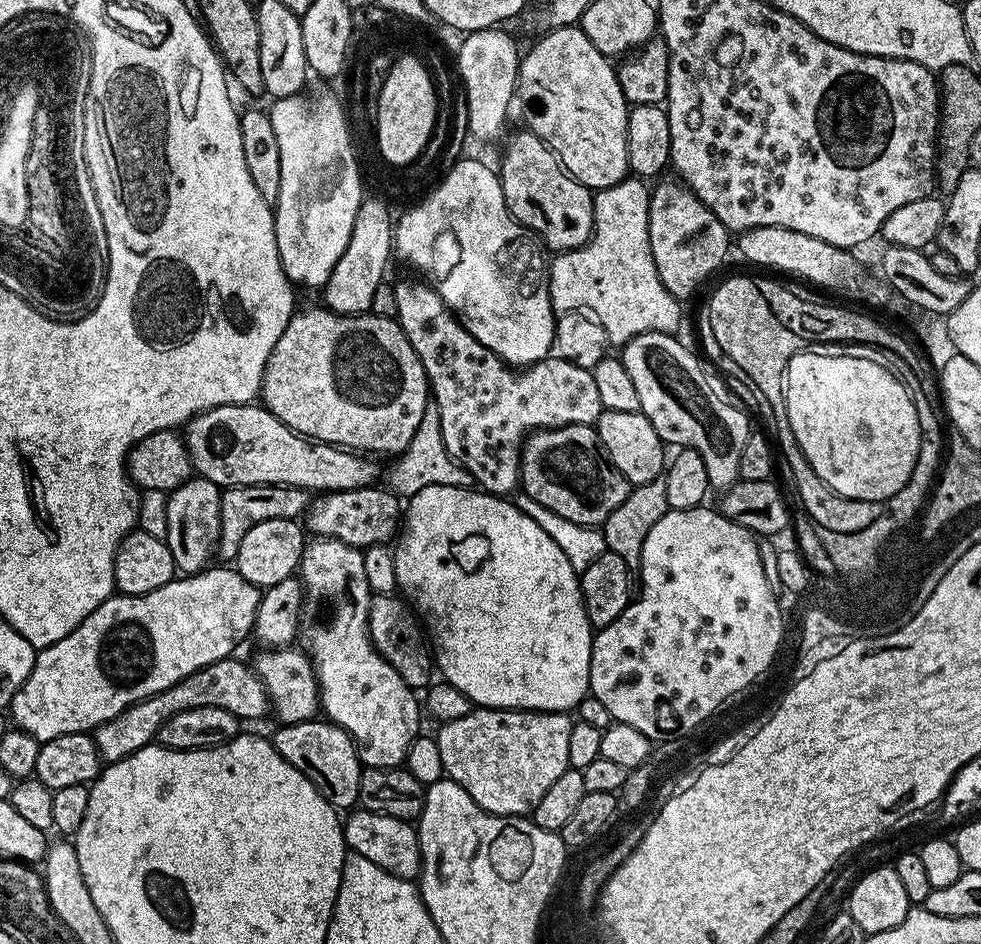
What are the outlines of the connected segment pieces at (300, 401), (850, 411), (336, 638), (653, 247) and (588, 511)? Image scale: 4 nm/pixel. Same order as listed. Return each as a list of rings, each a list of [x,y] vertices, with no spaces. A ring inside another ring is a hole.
[[[326,306],[297,311],[290,318],[278,346],[266,362],[260,396],[263,407],[273,412],[290,430],[313,442],[334,444],[337,448],[361,454],[381,452],[395,458],[410,446],[418,422],[430,403],[428,375],[424,372],[414,346],[395,319],[390,316],[338,316]]]
[[[801,350],[790,358],[784,370],[784,397],[790,430],[798,438],[802,454],[810,466],[838,494],[873,502],[886,502],[910,478],[918,458],[921,434],[918,414],[910,398],[905,381],[889,370],[879,359],[867,360],[864,356],[823,356],[823,351]]]
[[[316,538],[305,547],[298,569],[298,579],[302,585],[298,640],[316,670],[323,715],[348,732],[348,737],[356,743],[361,765],[364,768],[398,768],[407,761],[410,746],[421,735],[422,704],[417,693],[400,677],[398,670],[394,670],[394,666],[390,666],[390,662],[386,662],[386,658],[382,658],[372,645],[368,633],[368,611],[374,593],[366,582],[363,557],[361,549],[341,540]]]
[[[661,179],[657,188],[650,192],[648,229],[650,230],[650,250],[654,254],[654,266],[662,286],[670,290],[677,300],[687,301],[687,296],[696,292],[696,287],[707,276],[712,276],[720,268],[724,255],[728,252],[730,233],[716,215],[695,196],[687,184],[679,179]]]
[[[567,424],[561,428],[542,428],[531,433],[520,450],[520,484],[524,494],[547,510],[570,522],[591,526],[603,525],[604,520],[610,518],[622,502],[626,502],[630,491],[628,479],[609,462],[600,444],[600,435],[590,424]]]

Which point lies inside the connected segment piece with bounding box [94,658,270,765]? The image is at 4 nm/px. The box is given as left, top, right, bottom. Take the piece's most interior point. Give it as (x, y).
(229, 684)

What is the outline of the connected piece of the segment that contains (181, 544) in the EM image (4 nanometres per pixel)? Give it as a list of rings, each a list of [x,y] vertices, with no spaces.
[[[193,478],[182,486],[175,488],[173,492],[167,493],[166,500],[168,505],[164,508],[164,520],[168,525],[165,526],[163,535],[170,554],[174,558],[177,569],[184,574],[195,574],[204,571],[209,567],[208,560],[217,551],[220,543],[220,485],[210,482],[203,478]]]

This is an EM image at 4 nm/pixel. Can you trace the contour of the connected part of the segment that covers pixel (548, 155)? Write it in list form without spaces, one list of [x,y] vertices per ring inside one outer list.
[[[527,130],[519,131],[513,134],[498,163],[502,194],[510,214],[541,237],[549,249],[556,248],[552,250],[557,253],[583,248],[594,226],[593,189],[574,179],[542,138]]]

